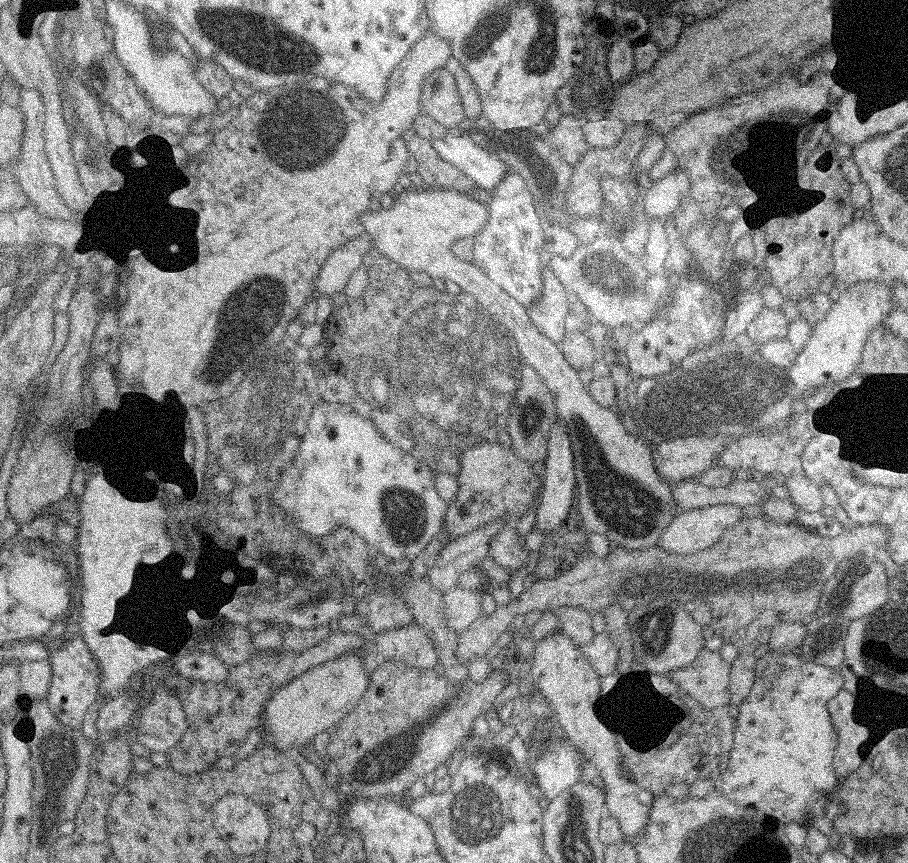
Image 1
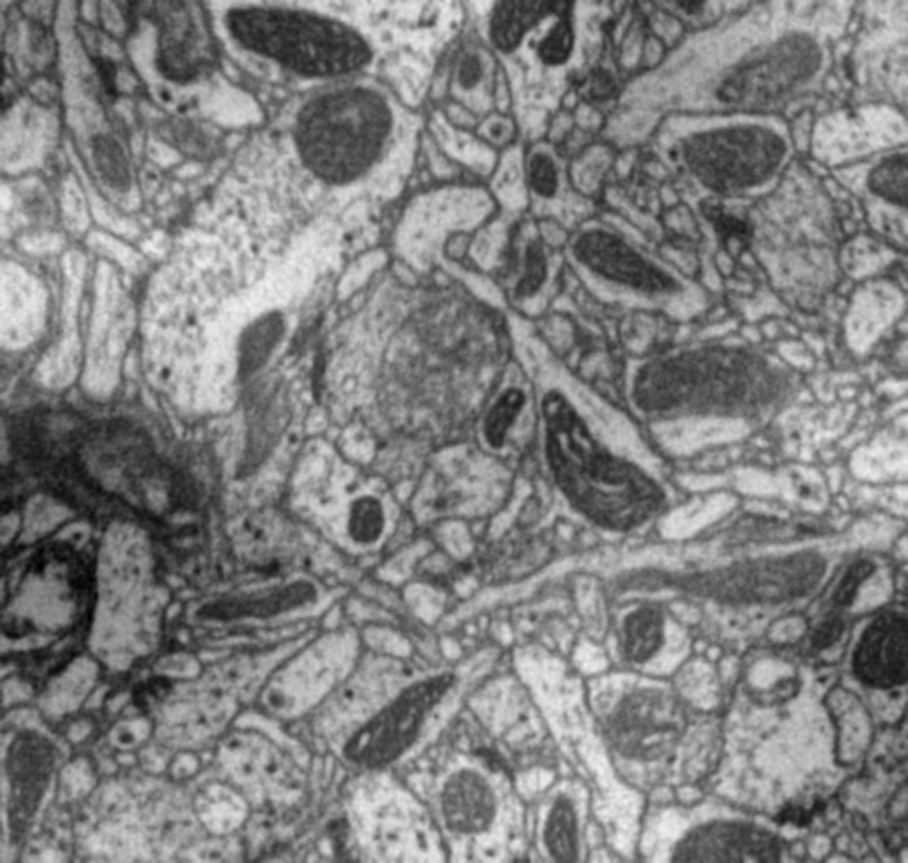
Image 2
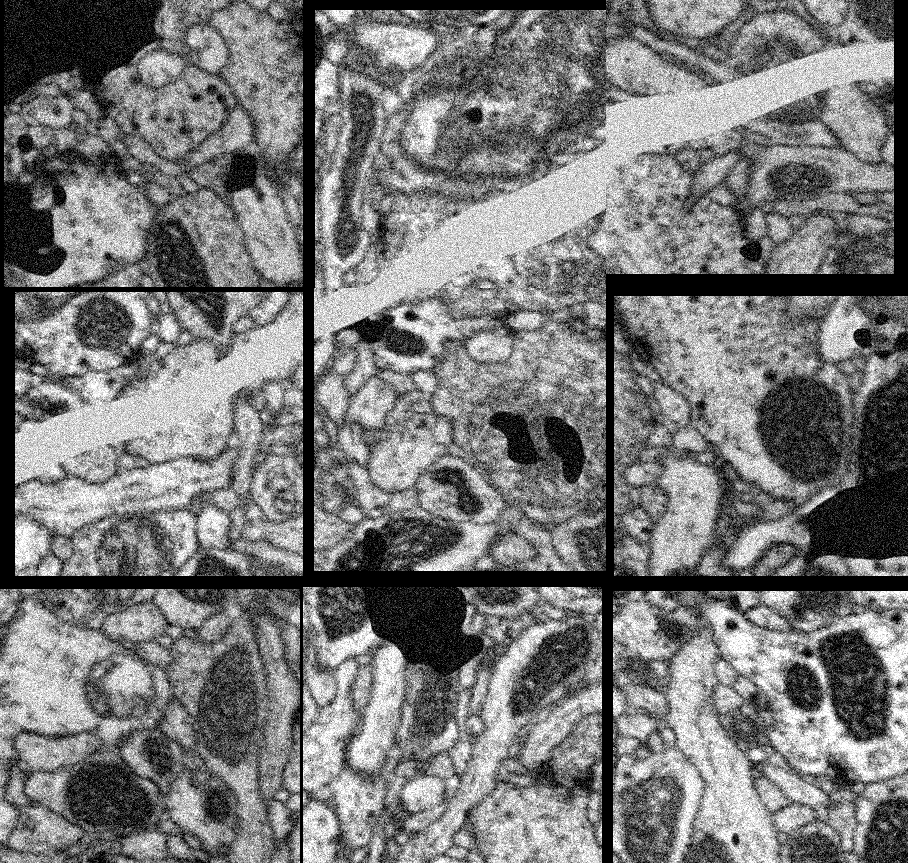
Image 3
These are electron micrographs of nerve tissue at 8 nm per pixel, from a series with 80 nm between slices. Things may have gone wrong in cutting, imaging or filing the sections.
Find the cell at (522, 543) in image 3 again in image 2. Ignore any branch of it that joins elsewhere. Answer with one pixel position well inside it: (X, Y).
(561, 333)

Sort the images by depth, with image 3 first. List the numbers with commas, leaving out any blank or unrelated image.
3, 2, 1

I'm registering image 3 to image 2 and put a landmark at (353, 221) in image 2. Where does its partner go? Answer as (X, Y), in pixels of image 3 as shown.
(718, 409)

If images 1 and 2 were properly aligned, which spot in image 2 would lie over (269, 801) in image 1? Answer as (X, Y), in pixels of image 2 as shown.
(254, 788)

